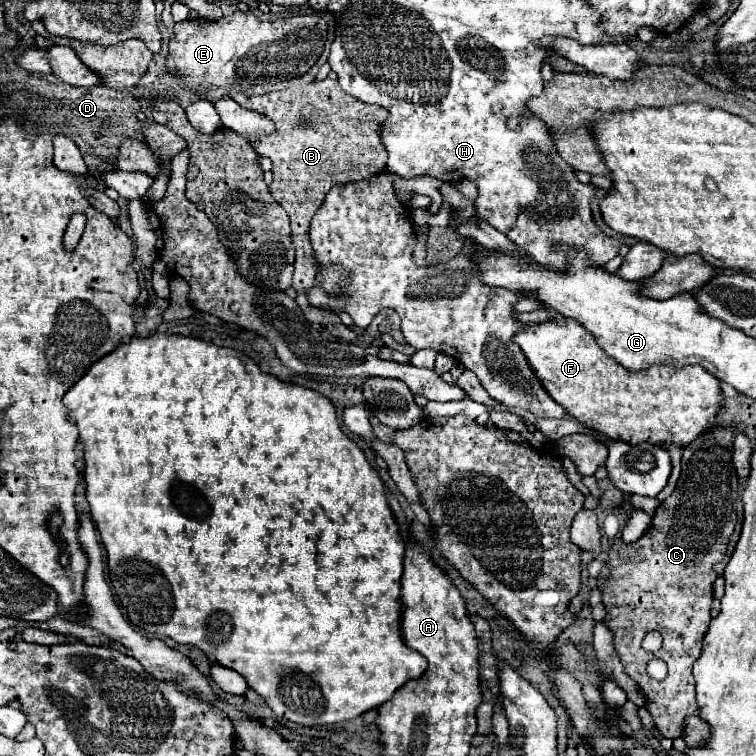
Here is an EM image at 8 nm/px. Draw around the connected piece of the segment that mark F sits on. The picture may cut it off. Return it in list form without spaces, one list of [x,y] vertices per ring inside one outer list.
[[[556,316],[542,324],[530,324],[528,328],[514,334],[512,342],[520,346],[526,360],[530,360],[530,366],[538,380],[542,382],[544,390],[578,422],[584,426],[606,434],[610,440],[622,440],[630,444],[638,442],[674,442],[680,446],[686,446],[696,436],[700,436],[710,424],[710,418],[716,418],[716,412],[720,408],[720,386],[718,380],[702,370],[702,366],[682,366],[682,370],[674,370],[674,366],[650,366],[650,370],[626,370],[622,364],[618,364],[614,358],[610,358],[606,352],[598,350],[598,344],[594,336],[572,318]]]

